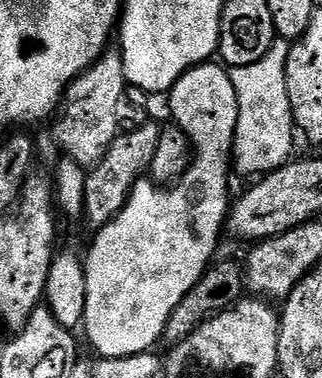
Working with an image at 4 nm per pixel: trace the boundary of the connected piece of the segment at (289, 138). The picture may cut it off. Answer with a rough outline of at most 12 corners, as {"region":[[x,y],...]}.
{"region":[[291,41],[230,68],[233,155],[250,178],[283,168],[296,129],[286,67]]}

